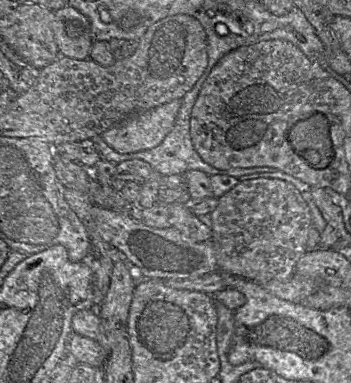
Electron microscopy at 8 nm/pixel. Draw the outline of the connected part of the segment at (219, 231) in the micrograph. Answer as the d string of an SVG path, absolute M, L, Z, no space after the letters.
M260 177L239 181L217 200L217 205L210 215L211 242L219 271L259 284L271 280L287 281L293 275L297 261L307 251L311 226L310 208L300 191L289 182L277 178Z

